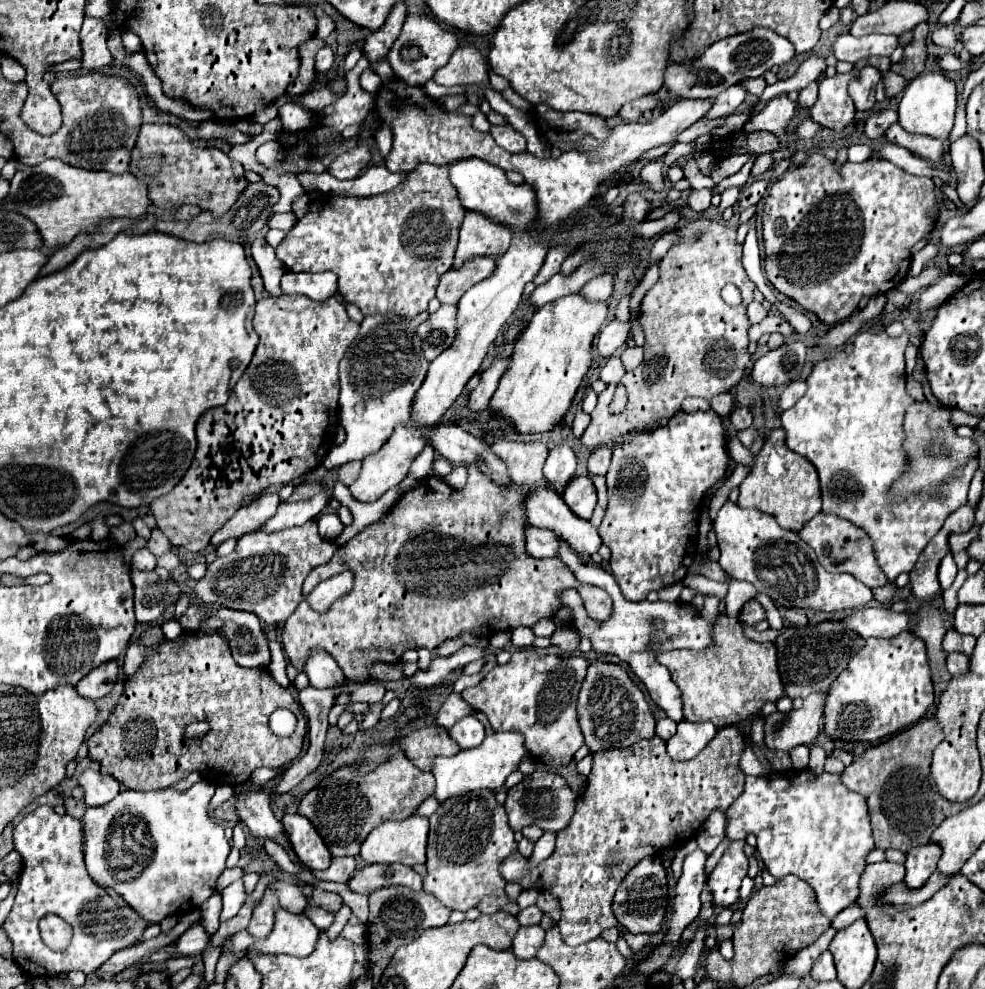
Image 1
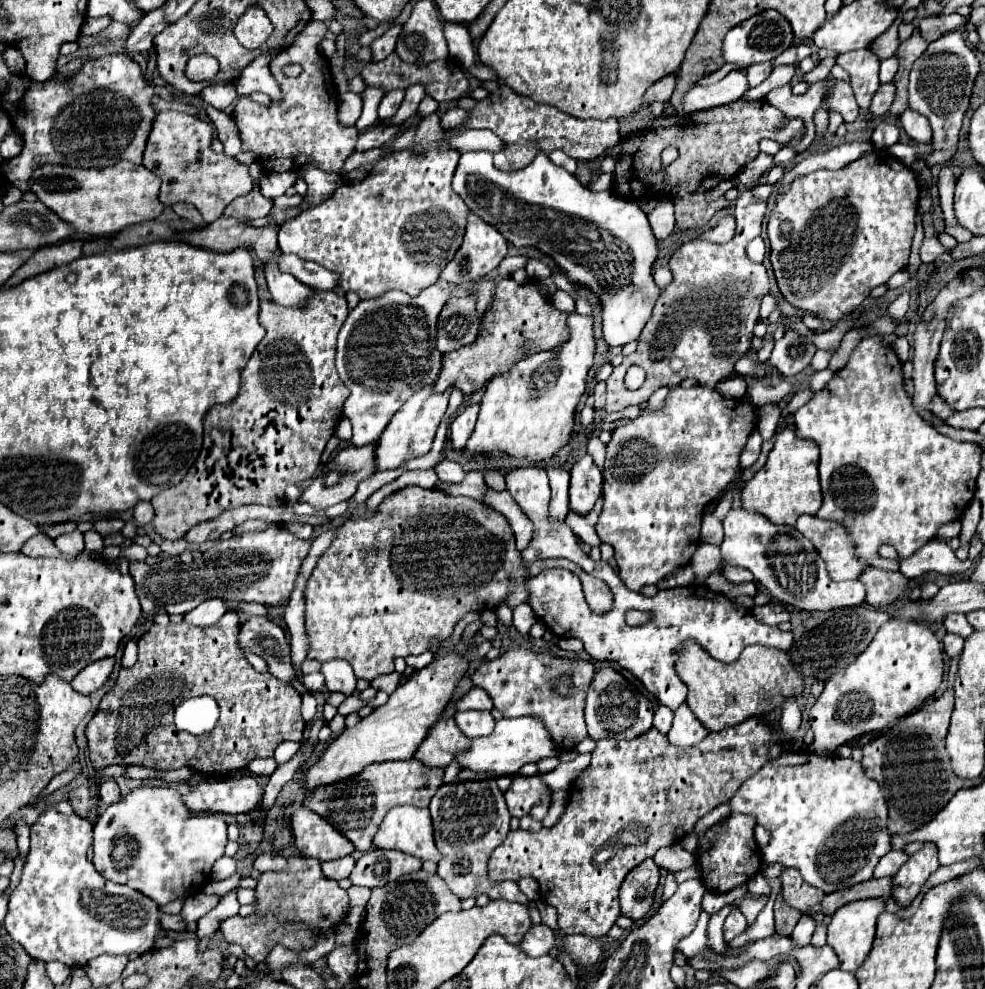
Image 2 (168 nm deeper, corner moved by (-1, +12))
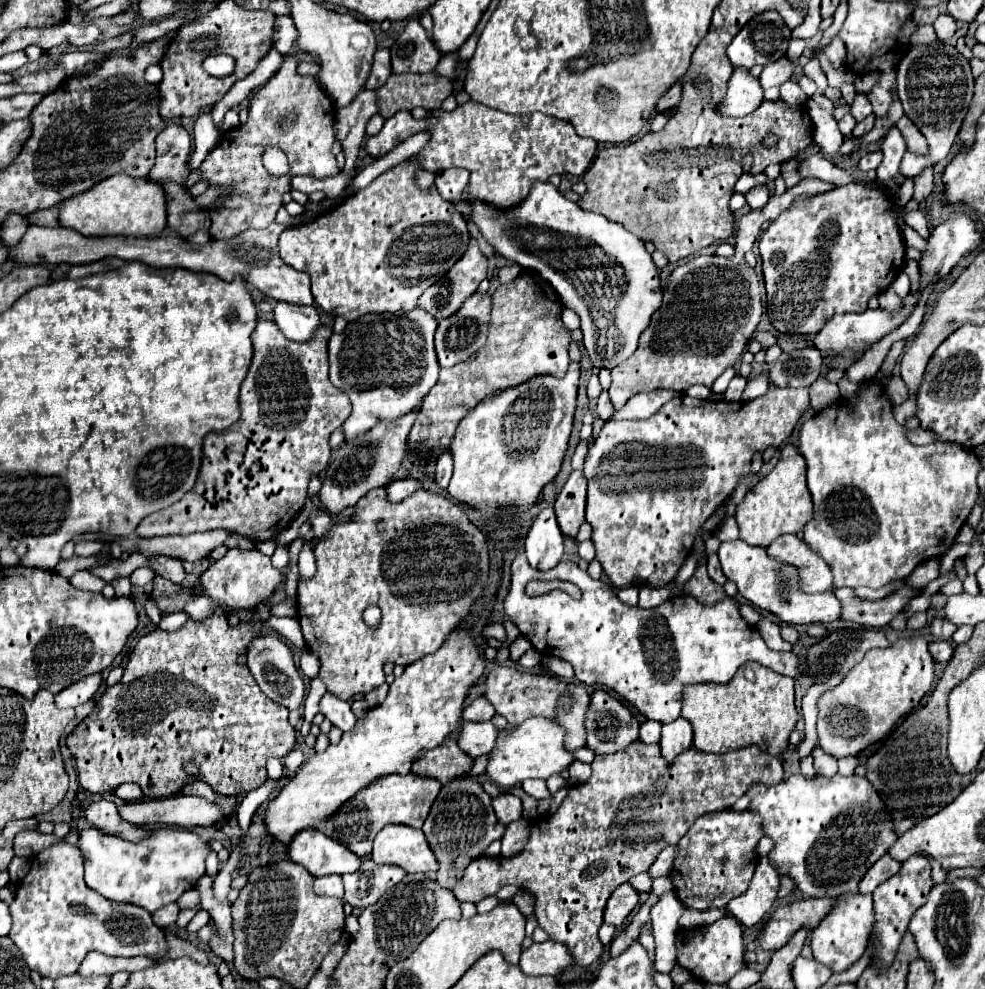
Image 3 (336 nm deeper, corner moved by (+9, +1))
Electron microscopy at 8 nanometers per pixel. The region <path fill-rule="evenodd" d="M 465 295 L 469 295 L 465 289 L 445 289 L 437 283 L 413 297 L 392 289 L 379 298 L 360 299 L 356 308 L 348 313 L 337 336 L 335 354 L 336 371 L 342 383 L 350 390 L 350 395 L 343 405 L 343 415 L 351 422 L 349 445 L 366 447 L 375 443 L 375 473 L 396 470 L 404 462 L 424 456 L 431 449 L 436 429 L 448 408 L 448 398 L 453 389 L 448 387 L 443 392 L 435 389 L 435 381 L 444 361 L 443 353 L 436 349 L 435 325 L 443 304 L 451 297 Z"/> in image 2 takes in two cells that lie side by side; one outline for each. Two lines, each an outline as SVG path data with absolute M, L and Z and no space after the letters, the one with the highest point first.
M437 283L413 297L392 289L379 298L360 299L356 308L348 313L337 336L335 365L342 383L350 390L350 395L343 405L343 415L346 415L346 419L351 422L349 445L366 447L368 444L377 443L391 417L402 407L411 393L418 391L427 383L437 381L444 361L443 353L436 349L435 343L438 314L442 311L443 304L446 304L451 297L465 295L469 295L465 289L445 289L439 287Z
M427 383L418 391L411 393L402 407L391 417L390 423L386 425L386 429L383 429L382 435L375 443L375 473L396 470L404 462L424 456L431 449L436 429L448 408L448 398L452 389L453 387L448 387L443 392L439 392L435 389L435 383Z

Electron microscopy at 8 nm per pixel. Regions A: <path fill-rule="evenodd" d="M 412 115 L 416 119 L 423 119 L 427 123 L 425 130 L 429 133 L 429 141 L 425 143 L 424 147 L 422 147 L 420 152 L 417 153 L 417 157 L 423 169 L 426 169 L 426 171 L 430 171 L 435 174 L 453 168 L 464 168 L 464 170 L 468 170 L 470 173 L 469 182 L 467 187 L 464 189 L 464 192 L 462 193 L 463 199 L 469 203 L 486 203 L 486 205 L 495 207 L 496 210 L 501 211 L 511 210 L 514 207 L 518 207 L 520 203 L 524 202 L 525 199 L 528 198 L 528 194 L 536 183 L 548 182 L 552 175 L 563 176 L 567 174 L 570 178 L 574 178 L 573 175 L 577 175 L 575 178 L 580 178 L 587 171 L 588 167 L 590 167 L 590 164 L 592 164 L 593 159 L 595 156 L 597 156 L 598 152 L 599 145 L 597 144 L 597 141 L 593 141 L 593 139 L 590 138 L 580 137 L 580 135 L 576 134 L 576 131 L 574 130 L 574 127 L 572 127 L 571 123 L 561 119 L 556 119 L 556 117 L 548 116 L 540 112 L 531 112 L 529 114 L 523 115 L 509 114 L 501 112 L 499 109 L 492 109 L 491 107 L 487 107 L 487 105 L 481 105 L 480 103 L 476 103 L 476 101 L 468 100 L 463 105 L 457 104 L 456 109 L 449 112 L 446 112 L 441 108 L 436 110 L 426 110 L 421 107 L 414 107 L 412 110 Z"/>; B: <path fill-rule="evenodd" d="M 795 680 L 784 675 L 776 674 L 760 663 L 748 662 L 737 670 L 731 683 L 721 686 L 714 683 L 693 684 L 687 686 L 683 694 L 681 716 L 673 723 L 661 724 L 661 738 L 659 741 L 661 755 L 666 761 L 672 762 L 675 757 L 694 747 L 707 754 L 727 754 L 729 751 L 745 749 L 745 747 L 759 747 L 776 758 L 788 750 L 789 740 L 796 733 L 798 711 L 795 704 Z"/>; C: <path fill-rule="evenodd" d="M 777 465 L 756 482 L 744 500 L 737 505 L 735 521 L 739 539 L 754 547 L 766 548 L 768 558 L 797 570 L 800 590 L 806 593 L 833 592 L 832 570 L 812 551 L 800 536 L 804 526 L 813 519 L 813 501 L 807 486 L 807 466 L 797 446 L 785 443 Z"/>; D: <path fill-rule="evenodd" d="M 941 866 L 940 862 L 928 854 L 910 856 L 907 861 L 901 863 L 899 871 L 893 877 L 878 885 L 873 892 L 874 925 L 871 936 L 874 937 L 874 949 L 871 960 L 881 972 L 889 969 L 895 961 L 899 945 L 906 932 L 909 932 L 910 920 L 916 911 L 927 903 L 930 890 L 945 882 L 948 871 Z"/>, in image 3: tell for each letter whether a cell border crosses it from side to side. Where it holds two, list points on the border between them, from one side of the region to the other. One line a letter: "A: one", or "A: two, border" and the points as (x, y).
A: one
B: two, border (681, 716), (691, 725), (693, 746)
C: two, border (799, 535), (793, 533), (780, 534), (766, 548)
D: two, border (925, 854), (930, 864), (929, 876), (935, 885)

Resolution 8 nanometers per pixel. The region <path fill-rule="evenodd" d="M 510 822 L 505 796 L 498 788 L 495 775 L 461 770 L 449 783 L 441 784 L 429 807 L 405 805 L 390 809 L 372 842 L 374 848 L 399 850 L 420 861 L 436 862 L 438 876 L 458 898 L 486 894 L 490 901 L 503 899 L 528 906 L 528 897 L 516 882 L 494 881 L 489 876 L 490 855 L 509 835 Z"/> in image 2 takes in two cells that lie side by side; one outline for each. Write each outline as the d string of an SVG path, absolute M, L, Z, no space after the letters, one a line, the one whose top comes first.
M461 770L449 783L441 784L438 791L429 805L435 845L440 852L440 860L437 862L437 874L446 882L452 894L461 899L478 897L486 894L491 900L509 900L517 904L529 905L528 897L520 891L520 887L514 881L503 880L494 881L489 876L489 859L492 852L500 845L506 836L509 835L511 828L511 816L509 814L505 796L499 790L495 775L488 772L473 772Z
M395 806L386 813L378 831L372 840L373 847L383 850L399 850L419 858L420 861L439 862L440 852L436 848L433 825L429 807L419 808L417 806Z

